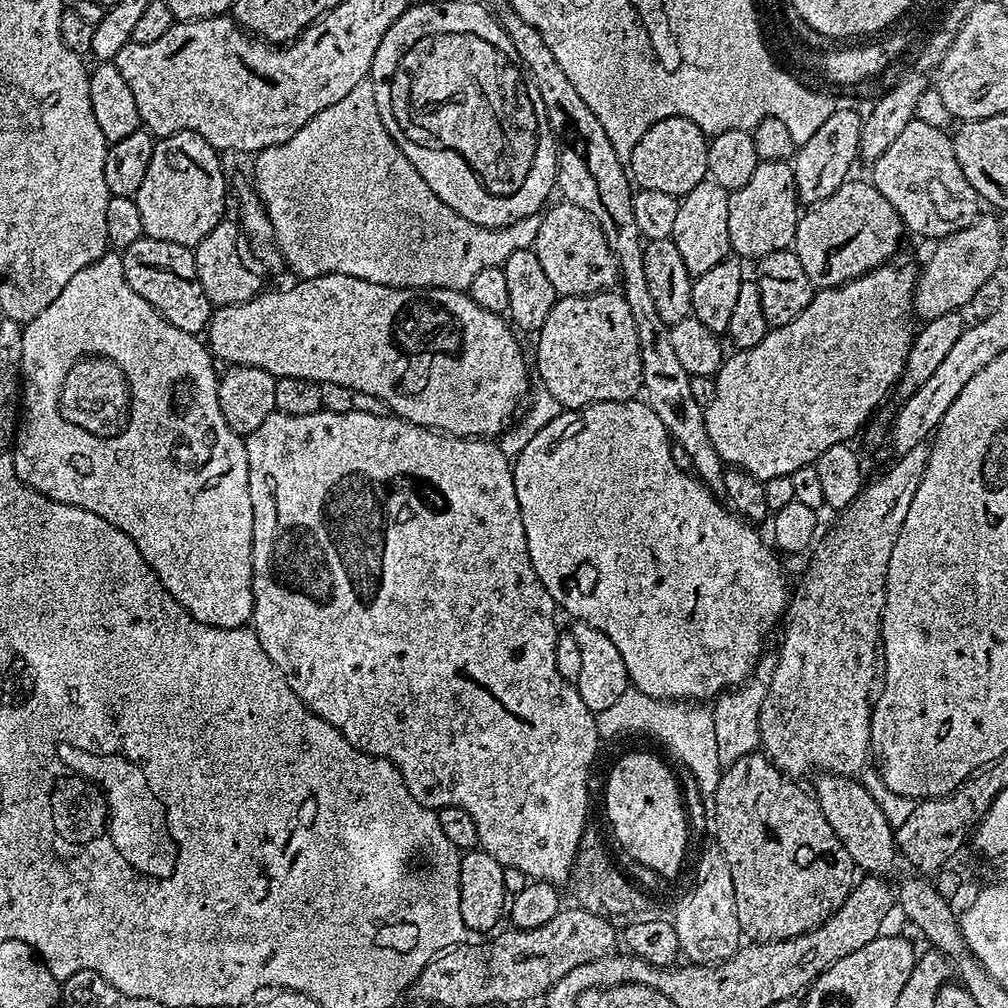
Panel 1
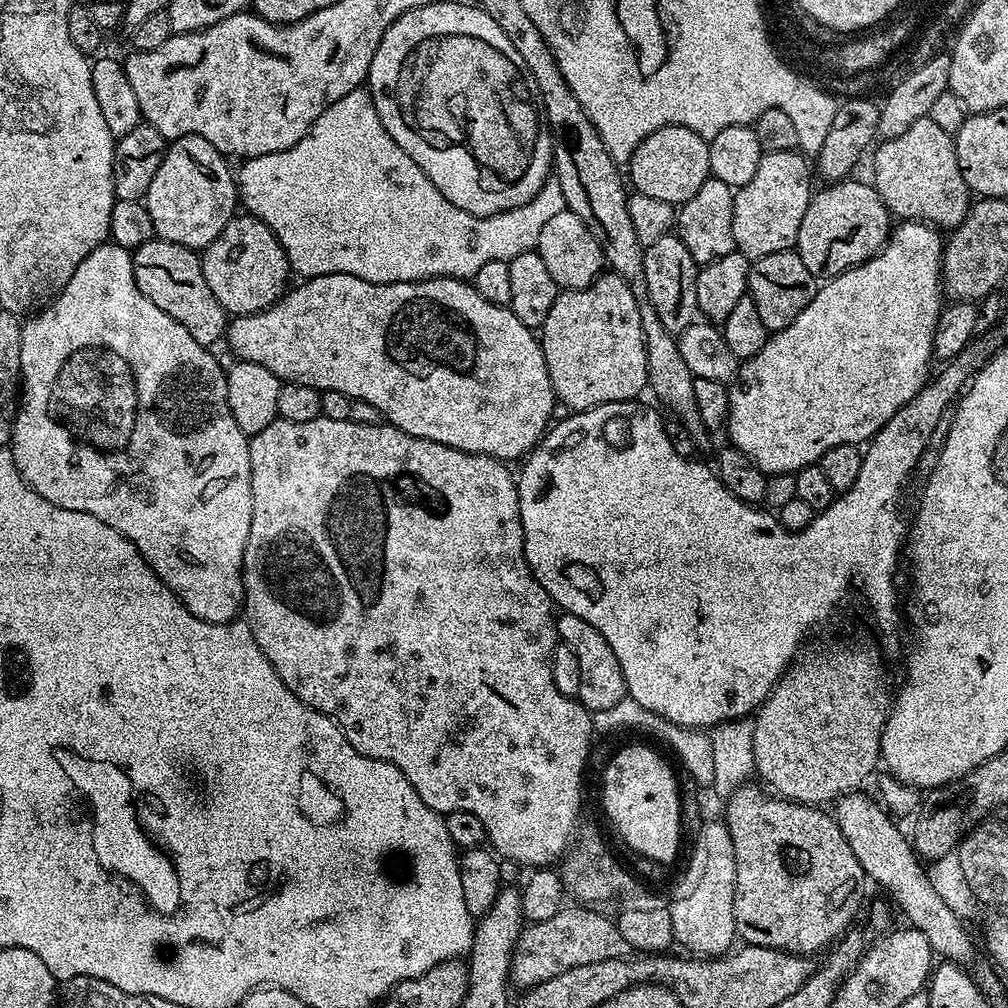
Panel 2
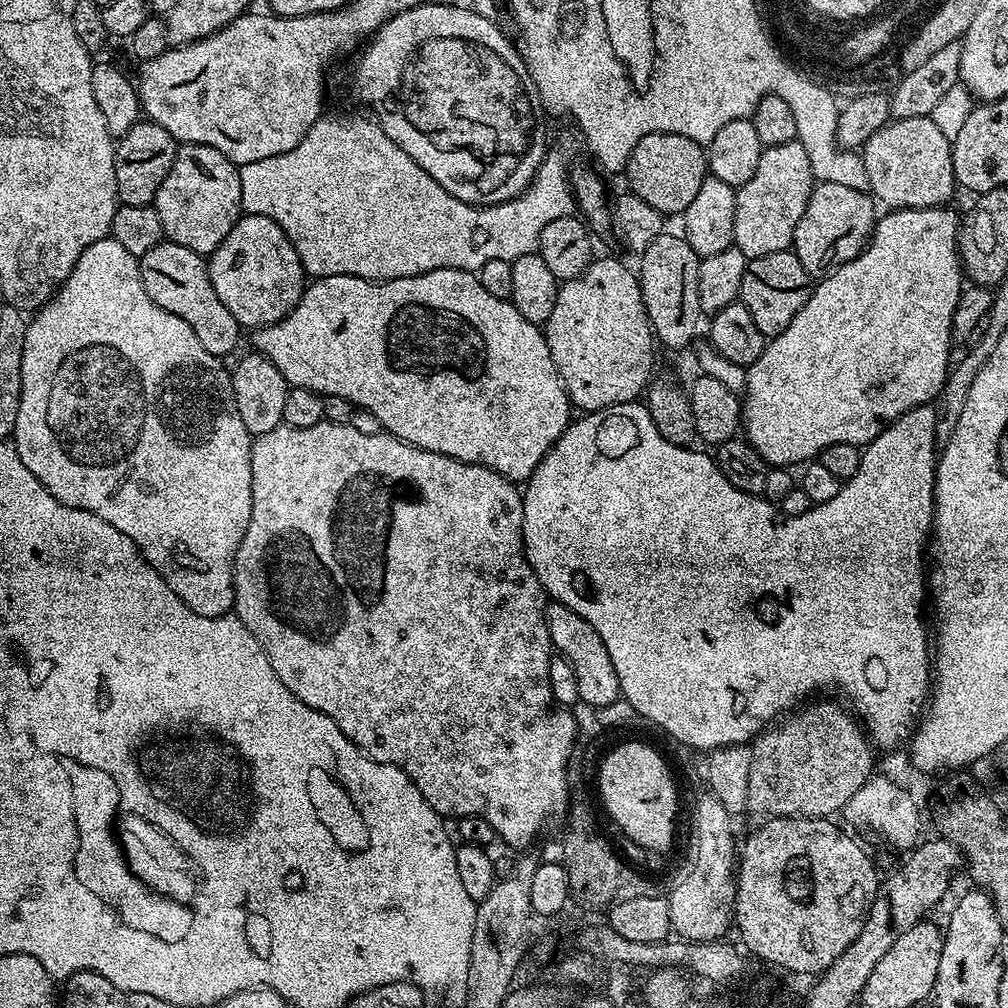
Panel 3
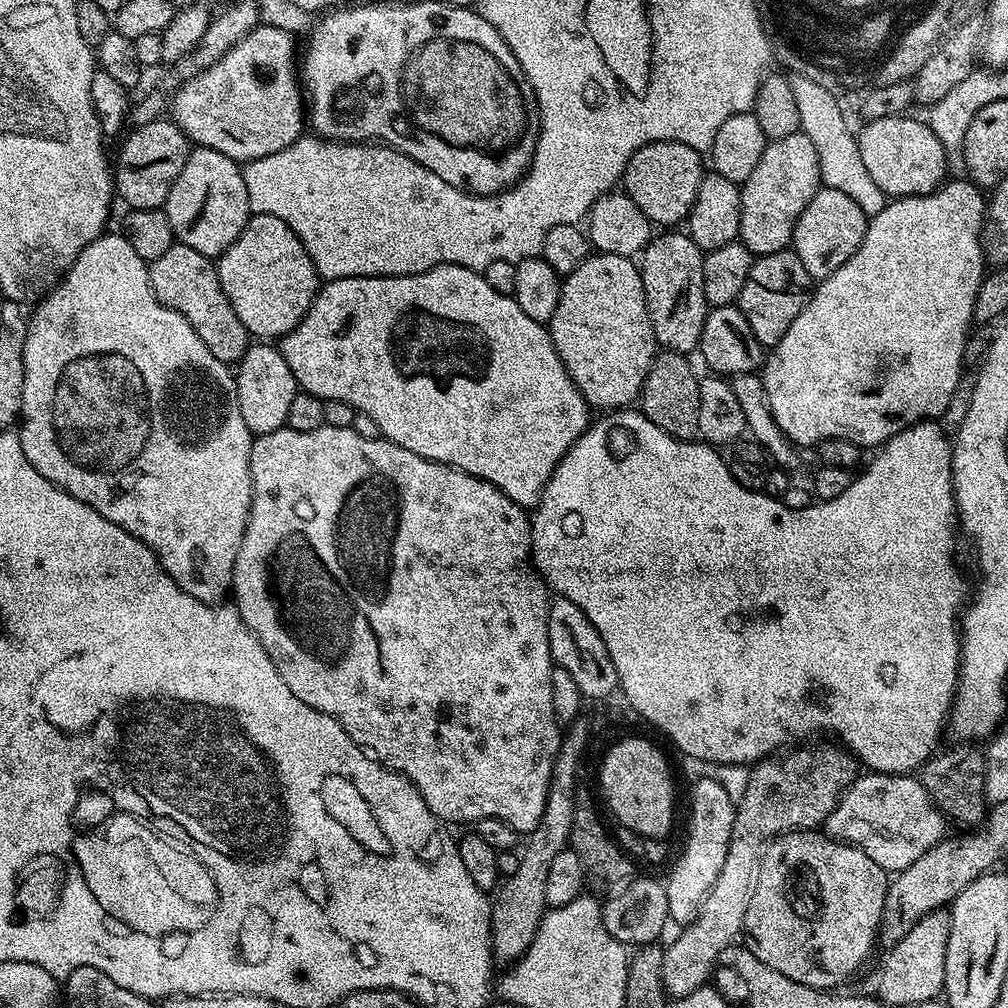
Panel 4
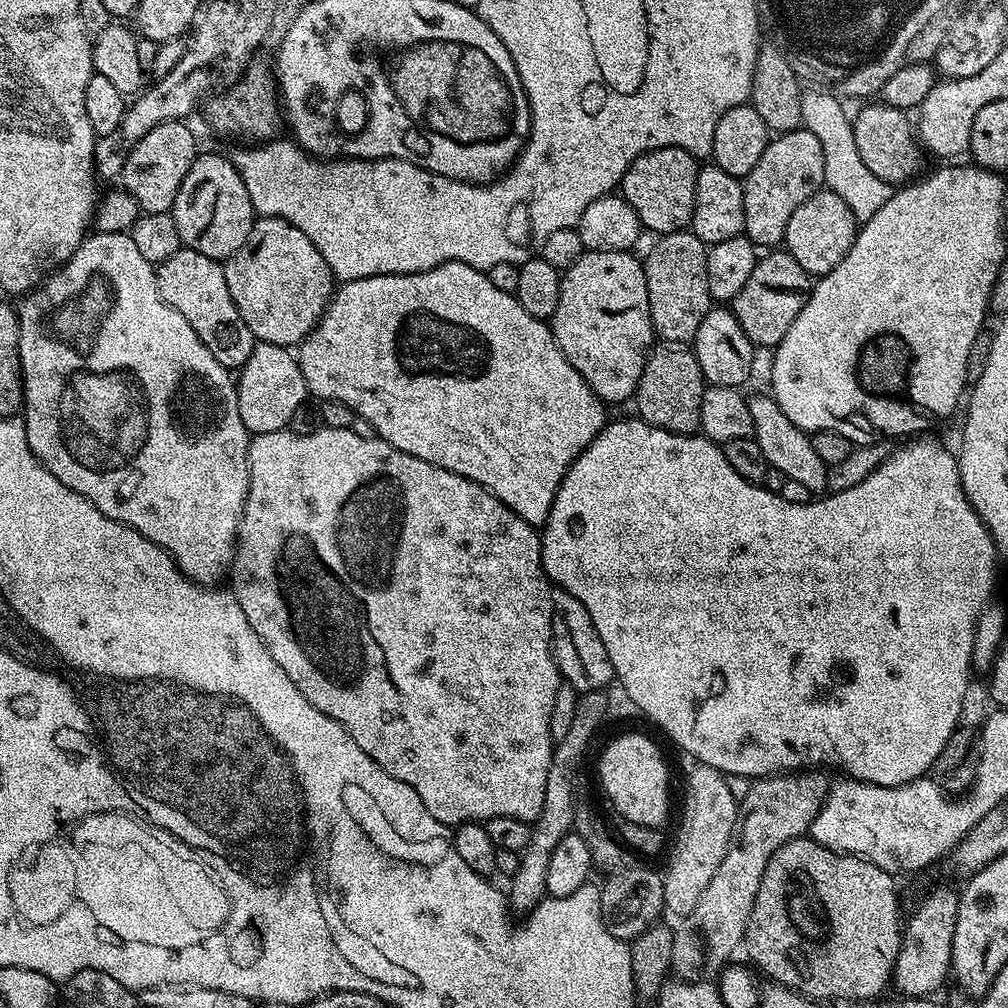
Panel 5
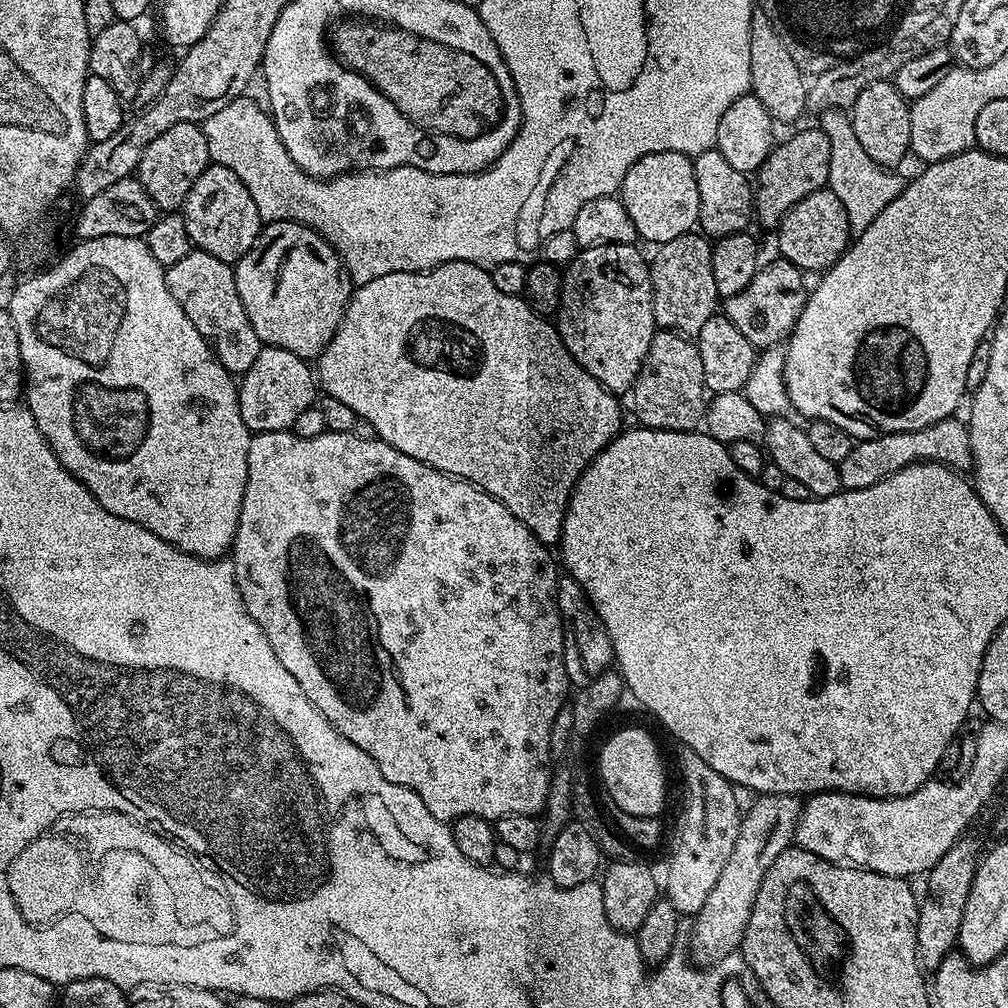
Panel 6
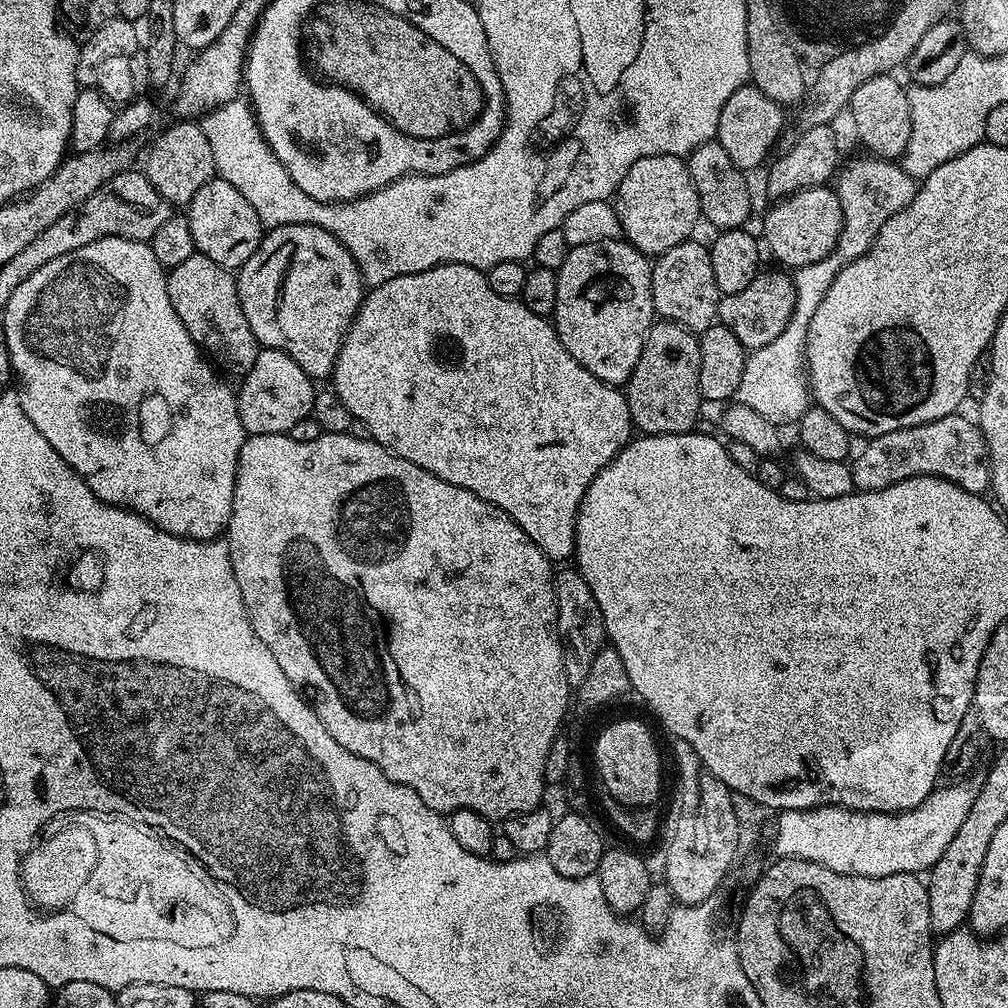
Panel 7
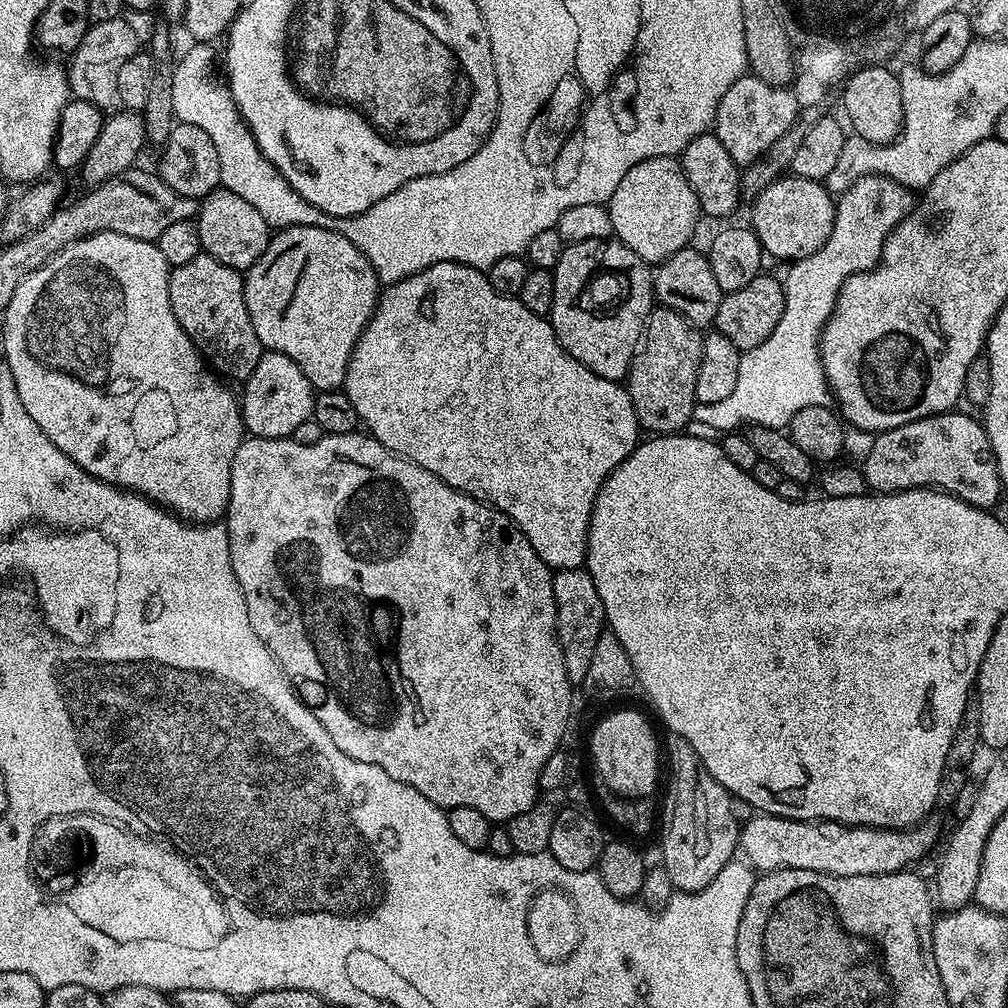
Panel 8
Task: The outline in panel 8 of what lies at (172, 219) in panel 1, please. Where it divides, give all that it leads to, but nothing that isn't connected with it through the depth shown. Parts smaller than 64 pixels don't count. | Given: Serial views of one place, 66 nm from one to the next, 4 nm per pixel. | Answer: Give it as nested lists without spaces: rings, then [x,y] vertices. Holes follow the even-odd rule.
[[[223,186],[199,201],[195,222],[201,249],[218,262],[237,270],[246,270],[251,264],[258,262],[270,239],[266,218],[262,218],[262,214],[258,214],[258,210],[254,210],[254,206],[246,202],[246,198],[238,198],[238,194]]]

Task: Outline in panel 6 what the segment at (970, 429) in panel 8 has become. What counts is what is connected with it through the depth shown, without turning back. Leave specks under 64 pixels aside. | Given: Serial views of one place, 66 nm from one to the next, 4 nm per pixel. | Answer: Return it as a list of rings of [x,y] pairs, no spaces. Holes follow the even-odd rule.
[[[949,418],[942,422],[934,422],[917,432],[895,432],[853,443],[850,454],[846,454],[846,458],[842,458],[838,466],[841,489],[862,490],[866,486],[874,486],[890,474],[921,462],[944,464],[948,468],[957,470],[971,469],[972,447],[968,425],[963,419],[956,419]]]

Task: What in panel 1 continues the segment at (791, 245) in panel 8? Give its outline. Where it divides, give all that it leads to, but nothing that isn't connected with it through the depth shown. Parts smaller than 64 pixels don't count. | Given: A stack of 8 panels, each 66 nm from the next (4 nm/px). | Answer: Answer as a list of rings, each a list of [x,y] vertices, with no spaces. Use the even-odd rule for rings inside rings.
[[[849,178],[842,186],[838,186],[838,190],[834,190],[834,194],[830,194],[830,198],[803,209],[796,222],[794,251],[812,285],[817,289],[838,288],[841,284],[857,280],[872,269],[889,263],[893,259],[892,255],[899,250],[903,236],[906,236],[906,229],[894,206],[890,206],[890,202],[886,202],[886,198],[882,198],[882,194],[878,194],[876,187],[867,179]]]

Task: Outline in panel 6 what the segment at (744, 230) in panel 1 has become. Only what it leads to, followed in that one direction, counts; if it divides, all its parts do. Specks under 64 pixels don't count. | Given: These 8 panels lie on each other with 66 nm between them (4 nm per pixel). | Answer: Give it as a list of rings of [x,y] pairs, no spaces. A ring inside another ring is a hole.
[[[818,126],[804,128],[773,147],[754,176],[754,220],[775,229],[784,215],[802,198],[827,189],[830,174],[830,138]]]

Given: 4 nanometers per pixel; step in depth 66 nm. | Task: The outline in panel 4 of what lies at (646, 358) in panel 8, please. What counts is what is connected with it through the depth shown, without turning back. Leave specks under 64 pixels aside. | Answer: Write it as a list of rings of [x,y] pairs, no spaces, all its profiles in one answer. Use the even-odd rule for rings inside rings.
[[[667,350],[661,351],[653,360],[650,370],[646,374],[644,389],[640,391],[638,397],[639,411],[643,412],[646,418],[650,418],[650,422],[654,422],[654,426],[666,430],[666,434],[679,440],[692,440],[698,433],[698,386],[700,381],[697,373],[692,373],[688,360],[687,355]]]

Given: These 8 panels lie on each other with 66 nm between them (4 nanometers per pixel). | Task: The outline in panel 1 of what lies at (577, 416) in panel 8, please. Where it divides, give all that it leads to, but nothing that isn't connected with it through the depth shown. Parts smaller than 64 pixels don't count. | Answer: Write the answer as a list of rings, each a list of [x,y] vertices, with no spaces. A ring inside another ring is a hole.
[[[326,274],[309,280],[297,279],[295,283],[293,288],[288,288],[285,292],[264,290],[259,296],[241,304],[219,305],[213,311],[206,329],[206,343],[213,357],[220,362],[225,360],[225,365],[228,366],[241,364],[261,368],[277,378],[282,376],[306,378],[319,385],[326,382],[338,382],[338,386],[346,386],[351,392],[374,394],[374,398],[386,402],[391,415],[399,416],[406,422],[423,428],[435,428],[436,431],[449,436],[465,438],[499,437],[504,429],[513,423],[522,401],[529,395],[530,364],[529,361],[528,364],[524,361],[524,352],[520,349],[519,342],[516,341],[517,333],[514,331],[513,325],[504,316],[494,314],[490,310],[482,310],[478,306],[478,302],[469,298],[467,291],[459,292],[449,288],[391,288],[382,286],[378,282],[366,282],[362,278],[354,278],[350,274]]]

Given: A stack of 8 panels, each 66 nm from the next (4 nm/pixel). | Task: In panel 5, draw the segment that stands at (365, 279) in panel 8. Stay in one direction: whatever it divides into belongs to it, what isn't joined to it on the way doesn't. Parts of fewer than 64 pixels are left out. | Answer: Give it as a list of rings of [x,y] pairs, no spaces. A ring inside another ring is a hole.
[[[260,216],[253,219],[252,229],[242,242],[242,246],[229,258],[223,261],[226,274],[226,287],[230,289],[230,298],[234,298],[234,306],[238,306],[238,314],[242,314],[242,322],[250,326],[250,330],[262,344],[277,344],[286,349],[298,346],[316,329],[316,324],[324,316],[324,311],[332,300],[334,277],[330,266],[326,266],[326,258],[318,254],[318,246],[281,216]]]

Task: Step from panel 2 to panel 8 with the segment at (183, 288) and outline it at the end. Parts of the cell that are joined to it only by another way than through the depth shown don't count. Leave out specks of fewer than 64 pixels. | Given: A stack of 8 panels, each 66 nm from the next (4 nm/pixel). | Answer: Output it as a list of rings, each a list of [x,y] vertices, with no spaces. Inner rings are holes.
[[[201,254],[190,258],[186,266],[172,268],[168,273],[168,293],[174,318],[192,339],[192,345],[221,377],[233,376],[237,382],[247,380],[258,366],[262,349],[258,334],[250,322],[244,301],[244,278],[237,269]]]

